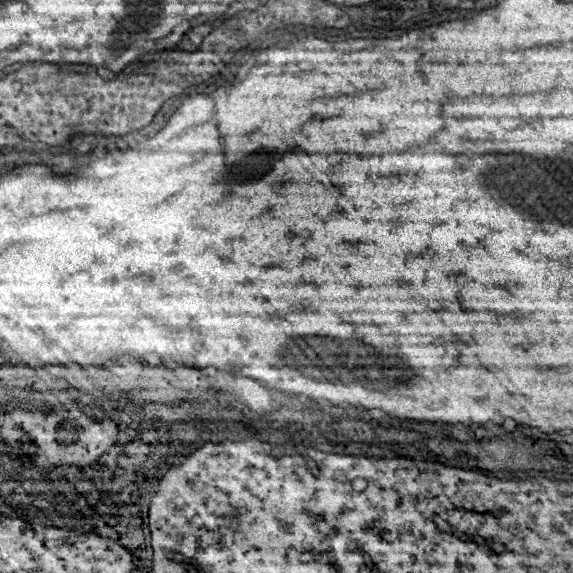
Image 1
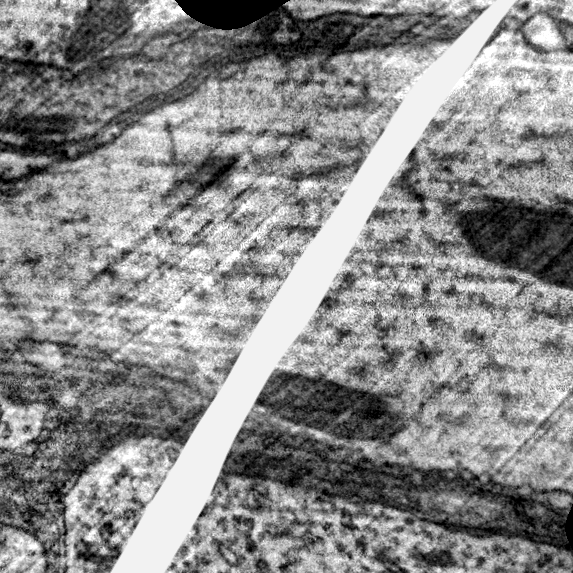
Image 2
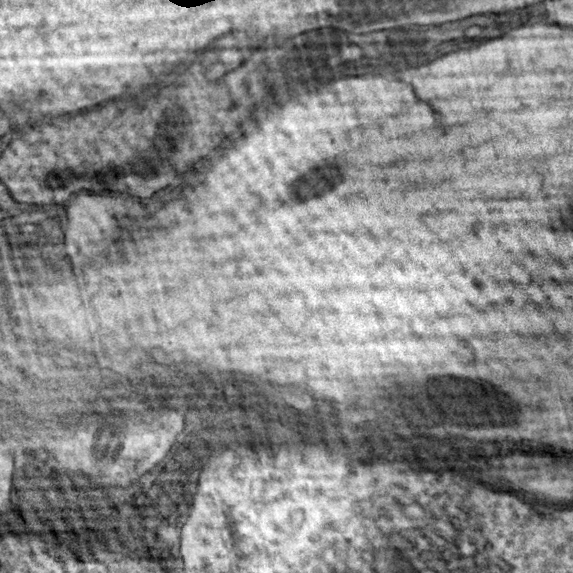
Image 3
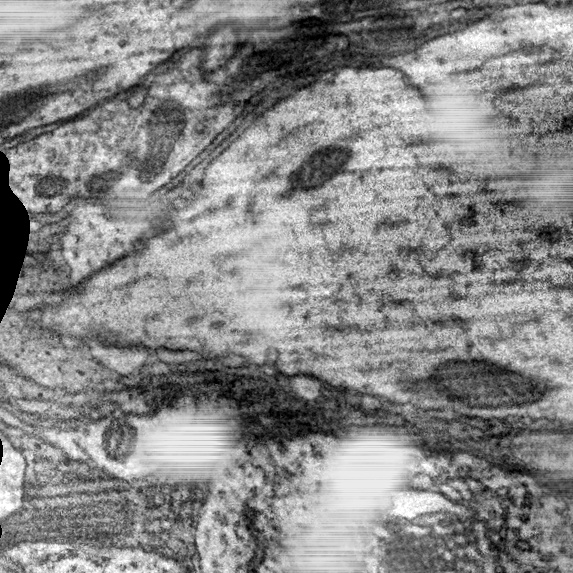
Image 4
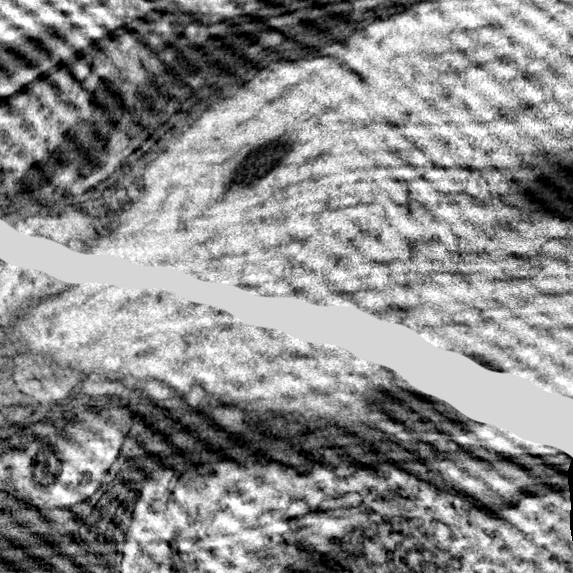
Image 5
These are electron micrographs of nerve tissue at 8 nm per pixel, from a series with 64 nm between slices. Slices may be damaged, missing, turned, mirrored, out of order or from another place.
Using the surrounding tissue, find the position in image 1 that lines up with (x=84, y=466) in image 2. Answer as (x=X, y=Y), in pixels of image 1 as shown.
(x=165, y=467)

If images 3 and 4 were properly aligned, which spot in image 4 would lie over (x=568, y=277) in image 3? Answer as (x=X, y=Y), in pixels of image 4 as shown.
(x=567, y=253)

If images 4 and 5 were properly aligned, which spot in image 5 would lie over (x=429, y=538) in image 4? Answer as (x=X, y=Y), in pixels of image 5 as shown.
(x=360, y=554)

